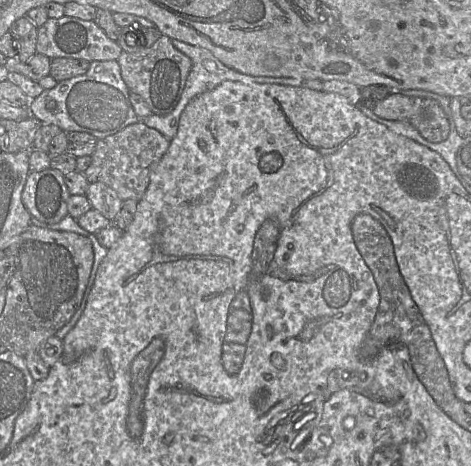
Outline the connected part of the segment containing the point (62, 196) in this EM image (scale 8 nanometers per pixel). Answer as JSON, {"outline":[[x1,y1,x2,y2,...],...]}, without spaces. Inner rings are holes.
{"outline":[[48,168,28,174,22,192,22,202,33,218,47,224,55,224,68,215,70,196,65,175]]}

